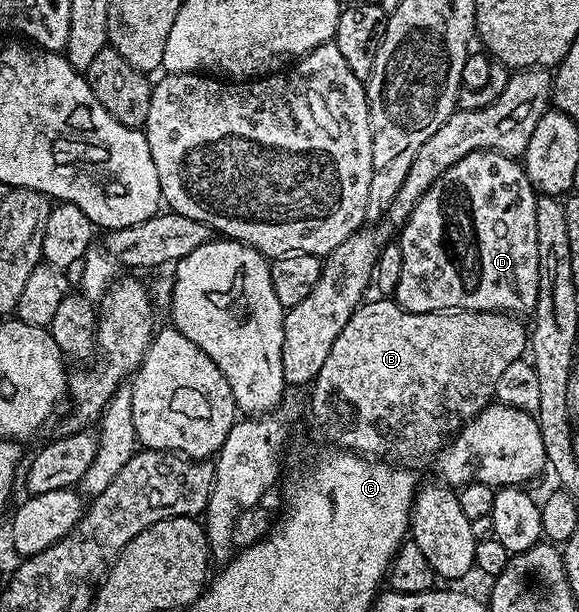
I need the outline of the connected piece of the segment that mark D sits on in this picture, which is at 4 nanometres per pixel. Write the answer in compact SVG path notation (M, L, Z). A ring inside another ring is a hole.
M498 150L471 152L451 164L400 227L403 273L399 276L395 301L407 312L500 310L514 316L528 315L535 308L539 292L539 252L535 249L537 199L524 165Z

